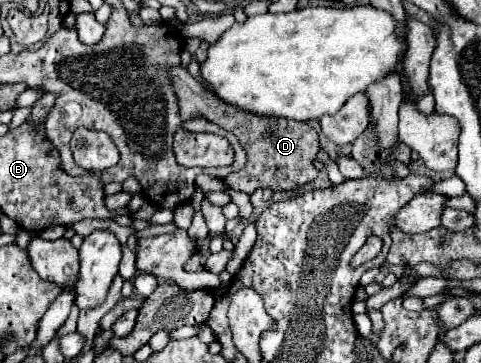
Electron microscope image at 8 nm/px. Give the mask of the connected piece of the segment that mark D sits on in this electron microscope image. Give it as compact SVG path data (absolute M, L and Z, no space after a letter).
M183 66L169 68L169 78L173 78L173 90L179 100L181 120L201 116L241 138L241 146L247 150L249 162L241 172L233 172L225 178L225 184L231 190L245 194L253 194L257 188L271 188L273 192L291 192L317 178L313 160L319 150L319 136L313 130L313 126L295 120L263 118L241 108L235 108L231 104L225 104L215 94L207 92Z

